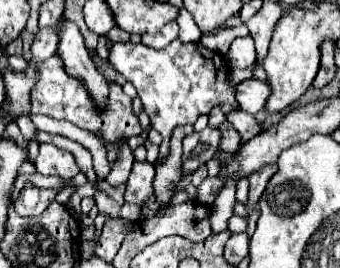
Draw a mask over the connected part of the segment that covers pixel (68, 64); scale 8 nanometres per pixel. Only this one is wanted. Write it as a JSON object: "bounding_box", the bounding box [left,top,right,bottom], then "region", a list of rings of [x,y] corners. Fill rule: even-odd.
{"bounding_box":[56,19,108,111],"region":[[[68,19],[62,21],[60,47],[58,47],[56,53],[62,59],[66,73],[70,77],[76,77],[76,79],[80,79],[84,83],[84,87],[88,89],[90,97],[94,97],[96,109],[102,111],[106,101],[108,101],[108,81],[96,69],[96,65],[94,65],[86,45],[84,45],[82,33]]]}

